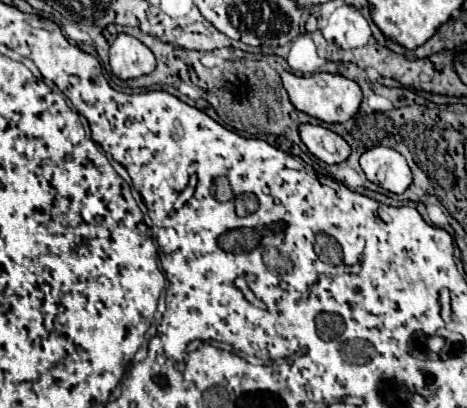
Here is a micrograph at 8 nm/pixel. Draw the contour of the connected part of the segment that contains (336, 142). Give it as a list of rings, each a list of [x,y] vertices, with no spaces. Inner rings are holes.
[[[301,124],[299,136],[313,156],[327,164],[339,164],[349,156],[349,144],[333,130],[317,124]]]

